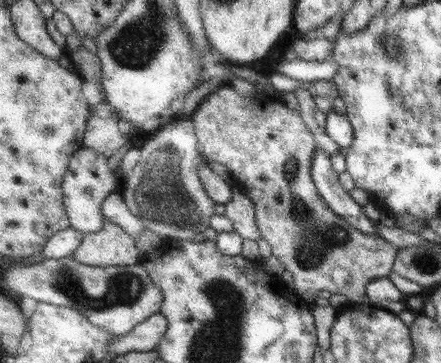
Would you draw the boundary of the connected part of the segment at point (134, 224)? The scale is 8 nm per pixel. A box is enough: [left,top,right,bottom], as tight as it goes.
[101,193,145,240]

